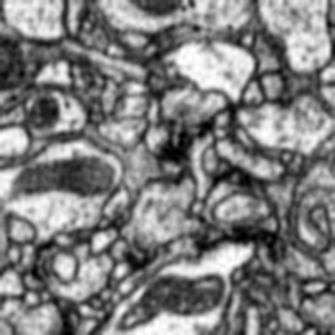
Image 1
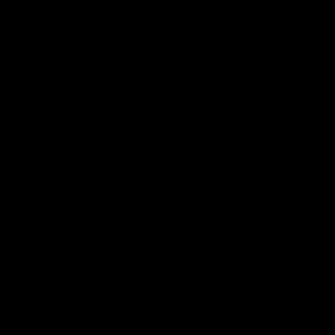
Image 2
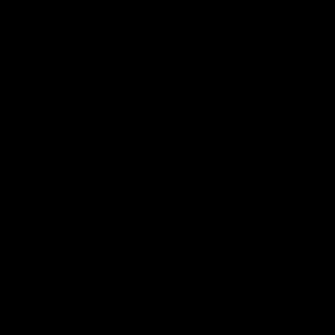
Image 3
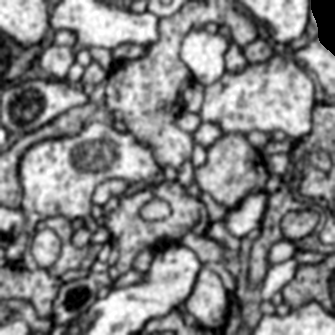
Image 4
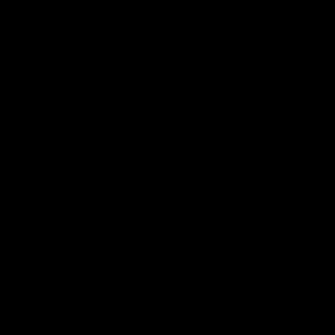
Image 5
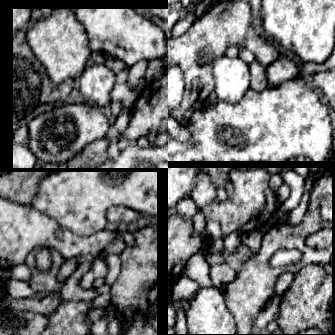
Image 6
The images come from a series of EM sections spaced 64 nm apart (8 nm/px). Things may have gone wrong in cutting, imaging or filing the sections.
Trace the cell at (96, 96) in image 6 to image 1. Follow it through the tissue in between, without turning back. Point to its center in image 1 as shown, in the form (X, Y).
(54, 73)

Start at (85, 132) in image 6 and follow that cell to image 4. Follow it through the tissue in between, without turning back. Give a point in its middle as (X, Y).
(24, 108)

